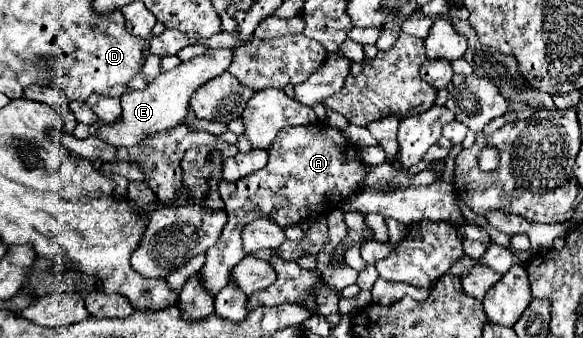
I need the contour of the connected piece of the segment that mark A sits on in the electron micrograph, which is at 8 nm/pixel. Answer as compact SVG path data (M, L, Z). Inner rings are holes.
M312 123L302 127L282 129L268 149L268 165L252 177L228 183L220 181L220 195L226 203L224 211L228 223L220 235L220 241L206 251L206 263L200 273L204 273L204 285L216 295L230 277L230 271L244 257L240 237L242 229L258 217L268 217L280 227L296 225L304 219L318 219L326 211L334 211L340 201L348 199L356 189L366 187L366 175L372 167L360 159L360 151L350 139L324 123Z

